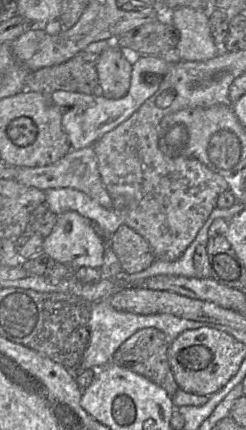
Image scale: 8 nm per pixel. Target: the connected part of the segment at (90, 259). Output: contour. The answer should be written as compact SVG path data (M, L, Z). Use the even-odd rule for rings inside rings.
M76 211L57 216L53 231L44 238L43 252L76 269L100 269L107 246L95 225Z

